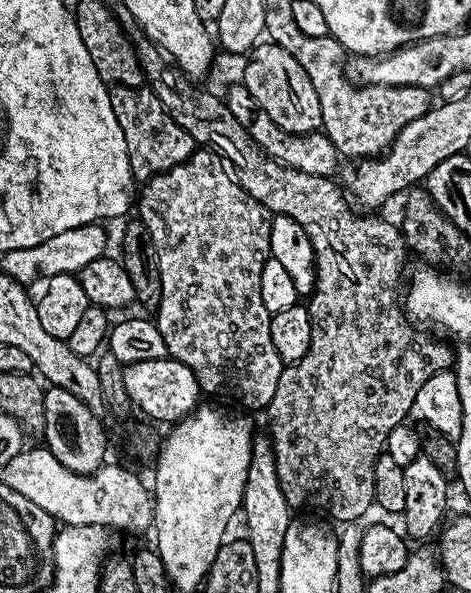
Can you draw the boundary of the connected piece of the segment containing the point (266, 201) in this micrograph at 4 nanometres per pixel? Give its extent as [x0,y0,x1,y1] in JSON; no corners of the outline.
[132,34,455,522]

